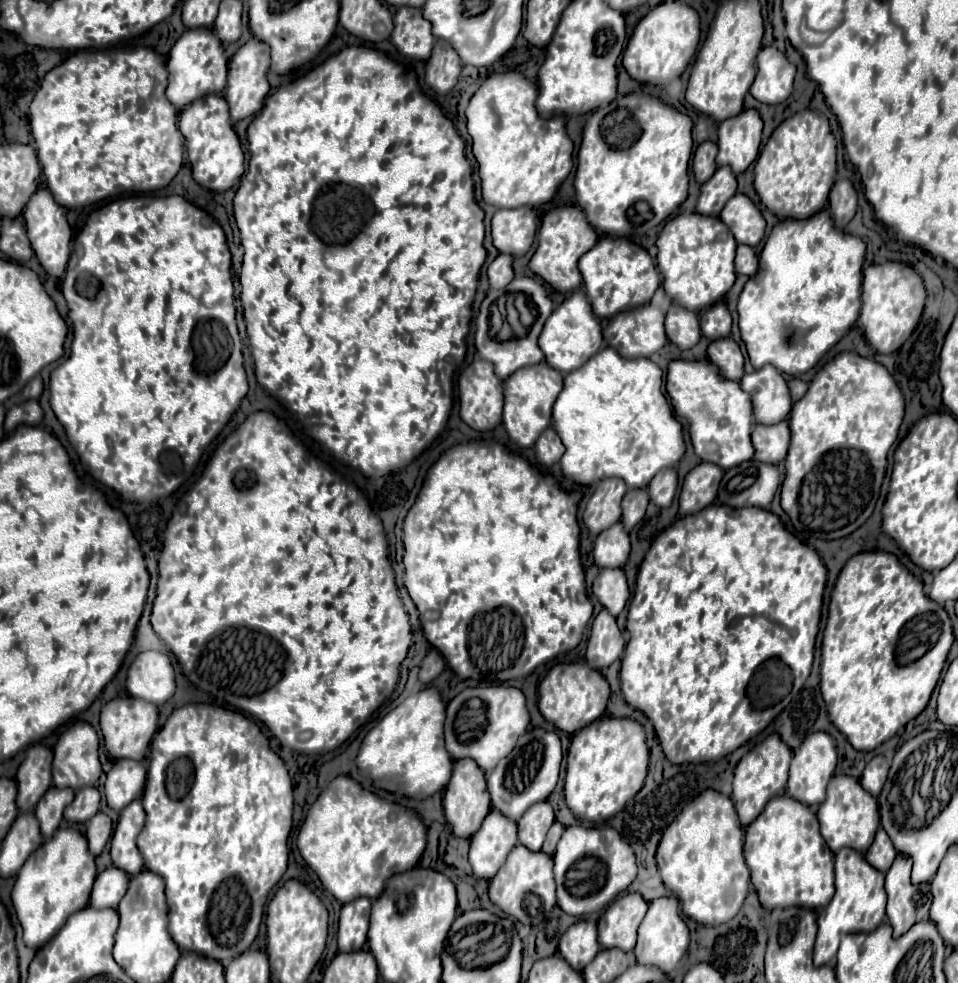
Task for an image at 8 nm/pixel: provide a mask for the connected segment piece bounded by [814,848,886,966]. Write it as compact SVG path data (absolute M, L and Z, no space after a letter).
M842 848L836 852L836 892L832 900L820 910L818 916L818 934L814 944L814 964L828 964L836 952L840 938L850 932L870 932L886 918L886 892L884 892L884 874L870 866L862 852L854 848Z

